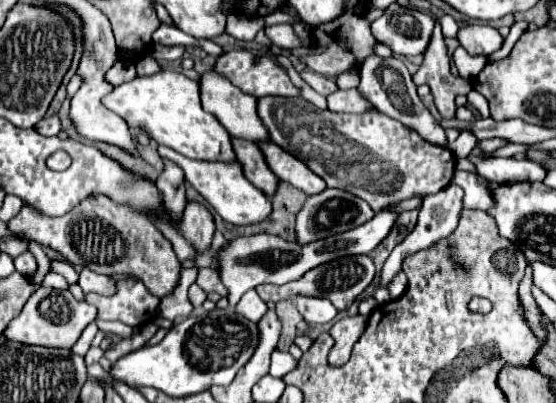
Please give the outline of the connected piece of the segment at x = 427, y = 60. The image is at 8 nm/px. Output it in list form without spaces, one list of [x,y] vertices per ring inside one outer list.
[[[438,21],[434,25],[430,43],[424,51],[424,61],[418,67],[418,71],[412,75],[412,79],[414,83],[422,83],[432,89],[436,107],[444,119],[454,117],[454,111],[456,111],[454,97],[458,93],[468,93],[472,89],[470,81],[462,77],[454,77],[450,73],[450,57],[448,57]]]

